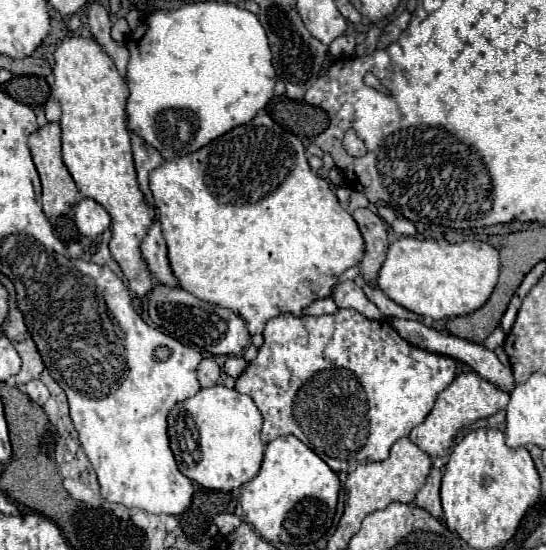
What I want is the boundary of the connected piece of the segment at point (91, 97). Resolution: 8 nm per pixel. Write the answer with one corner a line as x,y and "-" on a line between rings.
81,36
63,40
55,50
53,76
53,96
62,109
59,124
63,162
69,168
79,192
85,198
99,202
109,212
113,220
109,242
111,256
123,270
129,290
143,298
151,292
153,278
141,256
141,240
157,220
157,212
145,202
135,174
125,112
129,98
127,84
113,66
113,60
101,50
101,46
97,46
93,38

